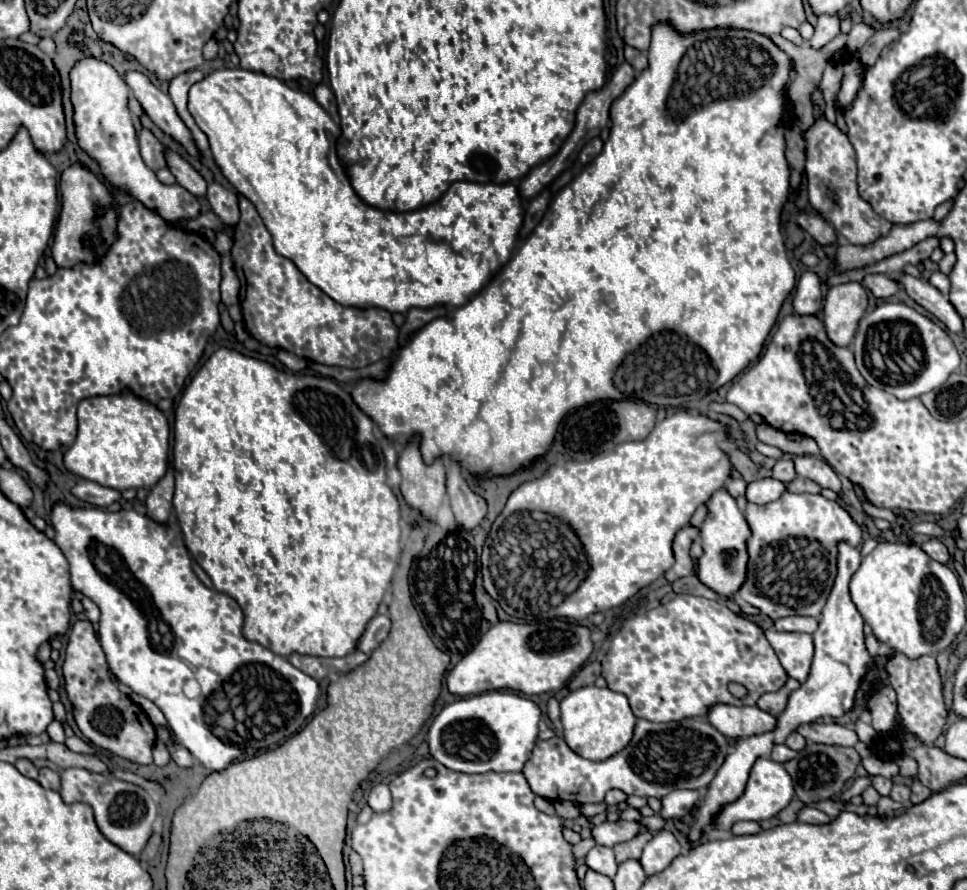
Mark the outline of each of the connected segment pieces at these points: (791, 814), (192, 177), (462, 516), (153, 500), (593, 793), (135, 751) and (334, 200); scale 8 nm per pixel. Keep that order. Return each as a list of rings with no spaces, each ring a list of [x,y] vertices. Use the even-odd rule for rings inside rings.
[[[794,800],[790,806],[786,806],[778,816],[774,816],[774,818],[770,818],[770,820],[764,820],[764,822],[760,822],[762,824],[762,828],[772,828],[772,826],[778,826],[778,824],[788,824],[788,822],[794,822],[796,820],[796,814],[798,814],[798,810],[802,808],[804,804],[800,802],[800,800]]]
[[[164,146],[164,156],[166,156],[168,170],[174,174],[176,182],[180,186],[184,186],[194,196],[204,196],[206,194],[206,180],[188,164],[188,160],[184,160],[178,152],[174,152],[168,146]]]
[[[448,462],[448,472],[446,472],[446,488],[448,488],[448,498],[450,498],[450,508],[454,512],[454,518],[458,526],[464,530],[472,530],[482,524],[488,504],[482,496],[474,494],[464,476],[462,468],[456,462]]]
[[[170,465],[166,472],[166,476],[148,492],[146,498],[146,512],[152,520],[164,524],[168,520],[170,508],[172,508],[172,494],[174,494],[174,475]]]
[[[638,720],[630,744],[608,760],[592,762],[578,756],[562,738],[538,740],[522,774],[534,794],[548,800],[570,800],[574,804],[604,802],[604,794],[620,788],[626,794],[664,798],[678,788],[704,788],[710,784],[728,754],[728,738],[706,720],[682,720],[652,724]]]
[[[78,620],[70,630],[70,642],[64,660],[66,692],[74,708],[74,720],[80,732],[98,748],[126,758],[136,764],[152,764],[152,748],[156,742],[156,728],[150,724],[144,710],[120,692],[118,682],[106,664],[98,636],[88,620]]]
[[[242,68],[236,70],[212,70],[200,84],[192,86],[192,92],[188,96],[188,110],[194,116],[196,124],[206,132],[208,140],[210,140],[210,150],[212,156],[216,160],[216,164],[220,166],[222,174],[226,176],[226,180],[240,192],[244,194],[258,210],[264,226],[268,228],[268,232],[272,234],[272,244],[274,250],[292,260],[296,264],[296,268],[320,290],[324,290],[332,300],[344,304],[344,306],[358,306],[358,308],[368,308],[368,306],[376,306],[376,308],[384,308],[388,312],[406,312],[410,308],[434,308],[434,306],[448,306],[448,308],[458,308],[462,304],[466,304],[472,296],[476,296],[476,292],[480,292],[480,288],[484,288],[484,284],[488,284],[488,280],[492,280],[492,276],[510,260],[512,250],[516,246],[518,240],[518,232],[522,228],[524,222],[524,200],[520,196],[518,186],[514,184],[478,184],[478,182],[452,182],[450,188],[444,192],[444,196],[440,200],[436,200],[434,204],[414,210],[414,212],[384,212],[384,210],[376,210],[368,204],[364,204],[358,194],[354,192],[354,188],[348,182],[348,176],[336,156],[336,140],[340,136],[340,128],[338,124],[326,114],[326,110],[306,92],[302,90],[292,90],[288,88],[282,80],[278,78],[270,78],[258,72],[248,72]]]

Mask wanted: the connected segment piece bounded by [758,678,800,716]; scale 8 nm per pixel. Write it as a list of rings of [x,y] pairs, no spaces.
[[[790,678],[790,680],[784,684],[784,688],[780,688],[778,692],[762,694],[762,696],[760,696],[760,700],[758,700],[758,706],[760,706],[764,712],[768,712],[768,714],[778,716],[778,714],[782,714],[782,712],[784,712],[790,692],[792,692],[792,690],[796,690],[798,686],[800,686],[800,682]]]

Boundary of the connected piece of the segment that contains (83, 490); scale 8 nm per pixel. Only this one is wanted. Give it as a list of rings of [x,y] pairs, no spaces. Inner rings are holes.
[[[80,480],[74,488],[72,488],[72,494],[82,500],[82,502],[88,502],[92,506],[100,506],[100,508],[106,508],[110,506],[112,502],[116,502],[120,498],[120,492],[114,490],[114,488],[106,488],[106,486],[100,486],[96,482],[90,482],[90,480]]]

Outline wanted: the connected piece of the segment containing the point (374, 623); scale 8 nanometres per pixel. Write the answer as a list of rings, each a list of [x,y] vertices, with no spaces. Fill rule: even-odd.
[[[382,614],[374,616],[374,618],[370,620],[364,636],[362,636],[360,642],[358,642],[358,650],[368,652],[368,654],[370,654],[372,650],[376,650],[376,648],[388,638],[390,628],[392,628],[392,622],[390,622],[388,616],[382,616]]]

